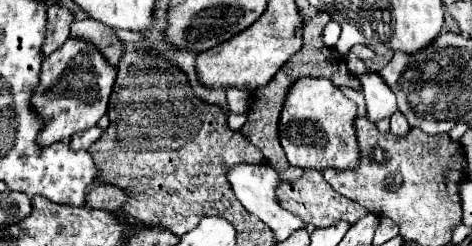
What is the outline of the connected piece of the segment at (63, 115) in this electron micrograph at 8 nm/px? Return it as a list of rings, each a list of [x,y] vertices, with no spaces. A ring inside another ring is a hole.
[[[69,38],[61,48],[49,54],[41,64],[39,86],[35,88],[33,98],[29,98],[31,106],[37,110],[37,116],[43,120],[37,144],[41,148],[51,146],[55,142],[69,140],[77,132],[97,126],[97,122],[107,114],[115,74],[115,68],[101,58],[101,52],[79,38]]]

